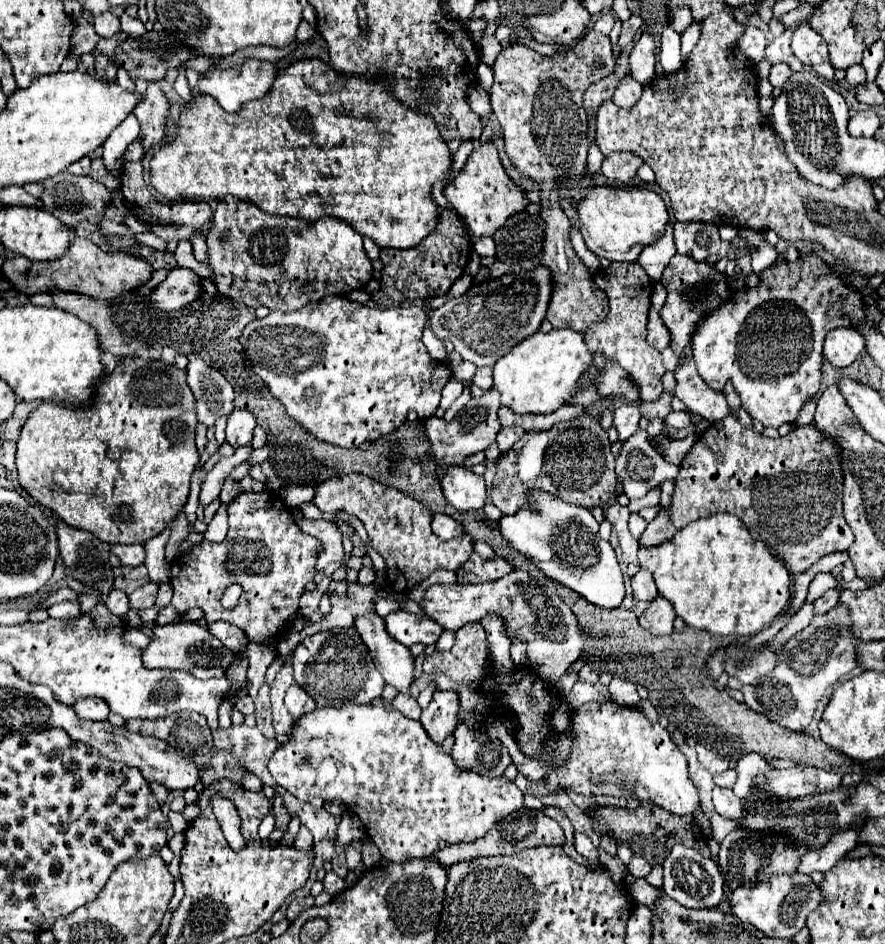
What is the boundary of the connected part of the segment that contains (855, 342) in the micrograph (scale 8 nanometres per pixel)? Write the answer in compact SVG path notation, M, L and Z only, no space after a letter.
M838 327L826 335L824 357L834 367L848 367L864 351L864 337L854 327Z

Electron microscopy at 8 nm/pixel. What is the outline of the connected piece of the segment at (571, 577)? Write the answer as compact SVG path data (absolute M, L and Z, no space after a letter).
M542 489L526 491L526 503L514 515L498 521L502 539L520 555L530 559L546 577L580 593L592 605L614 609L624 599L622 571L612 545L598 535L594 515L574 503Z

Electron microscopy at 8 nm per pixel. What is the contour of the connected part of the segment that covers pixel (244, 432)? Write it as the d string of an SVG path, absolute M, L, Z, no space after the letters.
M234 409L232 415L228 415L228 427L226 427L226 441L232 447L244 447L252 441L252 431L256 427L256 419L244 411L244 409Z

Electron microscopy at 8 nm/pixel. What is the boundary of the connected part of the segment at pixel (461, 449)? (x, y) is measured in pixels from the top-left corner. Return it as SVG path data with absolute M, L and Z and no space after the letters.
M490 389L490 393L486 393L482 399L478 399L476 403L466 405L460 411L460 417L456 417L456 421L444 421L438 417L430 417L426 421L426 437L430 441L430 457L434 459L434 463L438 467L456 467L456 465L464 465L464 461L478 453L484 451L488 445L492 445L496 441L496 433L500 429L498 423L498 407L500 407L500 395L496 389Z

